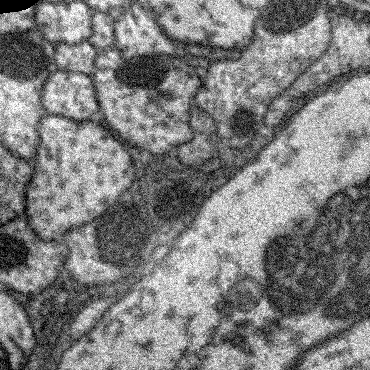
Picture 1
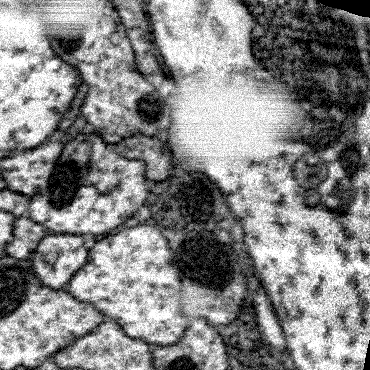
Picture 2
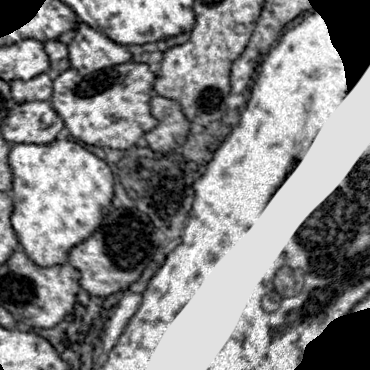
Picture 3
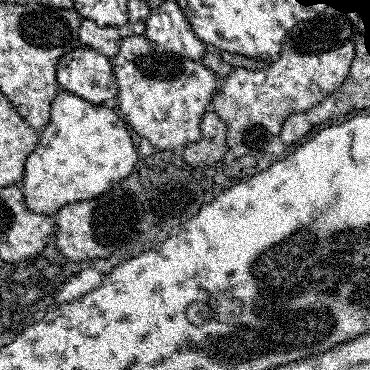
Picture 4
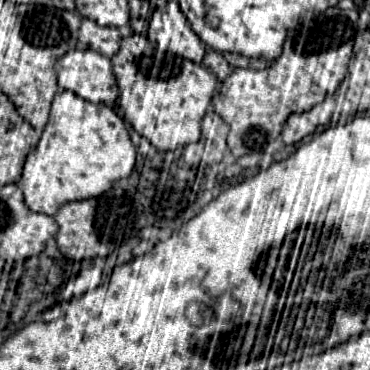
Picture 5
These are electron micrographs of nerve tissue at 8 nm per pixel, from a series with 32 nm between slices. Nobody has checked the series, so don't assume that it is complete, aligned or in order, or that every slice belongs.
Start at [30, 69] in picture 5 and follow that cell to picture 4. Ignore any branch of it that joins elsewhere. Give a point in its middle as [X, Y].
[18, 51]

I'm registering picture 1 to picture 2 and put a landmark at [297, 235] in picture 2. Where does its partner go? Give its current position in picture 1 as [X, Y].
[181, 308]

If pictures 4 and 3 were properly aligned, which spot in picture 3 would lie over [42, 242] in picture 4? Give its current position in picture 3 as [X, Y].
[70, 292]

